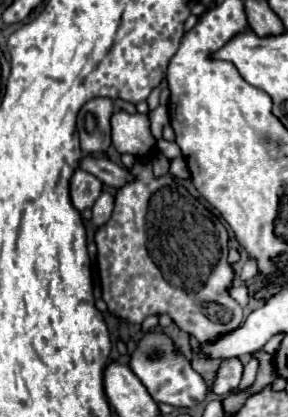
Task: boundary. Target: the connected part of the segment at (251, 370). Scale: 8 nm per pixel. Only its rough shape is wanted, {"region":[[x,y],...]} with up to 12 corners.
{"region":[[252,358],[244,366],[238,390],[244,392],[252,386],[258,362]]}

